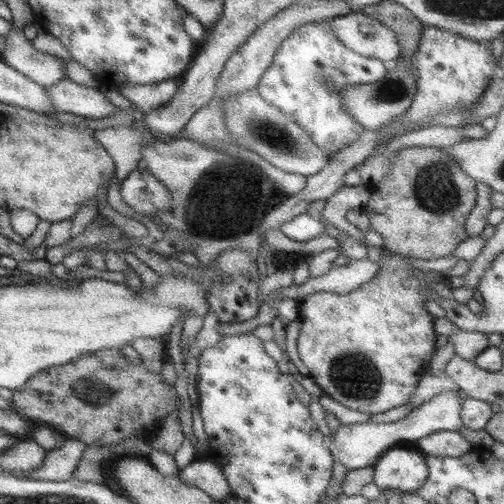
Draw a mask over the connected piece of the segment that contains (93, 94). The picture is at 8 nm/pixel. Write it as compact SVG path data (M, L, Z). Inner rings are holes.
M69 78L51 86L49 95L56 110L85 118L103 119L115 108L104 95L103 87L88 87Z

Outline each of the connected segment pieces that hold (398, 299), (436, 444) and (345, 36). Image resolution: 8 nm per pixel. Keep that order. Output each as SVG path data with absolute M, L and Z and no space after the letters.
M393 253L391 257L382 257L379 260L380 270L376 273L376 276L372 278L372 280L369 280L368 282L365 282L364 284L360 285L360 288L357 288L356 290L353 290L352 292L348 292L346 294L336 294L333 292L313 292L312 294L307 294L305 297L302 298L300 305L301 305L301 313L299 316L299 320L302 323L302 326L300 326L299 330L299 336L297 339L297 350L299 352L299 357L306 365L306 368L310 371L310 377L314 379L314 382L318 384L318 386L322 389L323 393L325 395L329 395L331 399L336 400L339 404L342 404L343 406L346 406L347 408L352 408L354 411L360 411L360 412L368 412L368 414L377 415L379 413L385 413L386 411L389 411L390 409L400 407L403 405L406 405L412 400L412 396L414 396L414 392L416 392L416 388L418 388L418 382L420 379L420 375L422 373L426 372L429 369L430 361L432 360L432 357L434 356L436 350L435 350L435 342L437 339L437 331L434 330L434 322L436 321L436 318L433 314L431 314L428 311L428 308L426 308L426 302L428 302L429 298L425 295L425 290L433 290L431 285L426 282L426 279L424 277L415 277L413 275L413 271L417 272L418 270L413 269L408 262L408 257L405 255L399 255L398 253Z
M450 430L434 432L416 441L415 449L424 455L459 457L470 452L474 447L459 432Z
M361 11L338 16L330 20L328 26L330 32L336 36L336 40L342 41L342 44L354 52L359 52L362 56L378 58L384 62L388 71L397 67L402 45L395 30Z

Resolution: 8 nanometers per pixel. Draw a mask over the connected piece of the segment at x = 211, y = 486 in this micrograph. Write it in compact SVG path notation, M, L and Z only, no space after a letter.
M198 458L180 469L177 477L188 486L197 486L214 501L224 502L232 497L233 490L223 474L223 468L210 458Z

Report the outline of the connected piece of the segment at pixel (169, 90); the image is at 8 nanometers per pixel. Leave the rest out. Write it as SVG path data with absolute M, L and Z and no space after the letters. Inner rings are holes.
M170 80L167 84L166 82L154 84L122 83L116 89L140 111L147 113L150 112L150 109L165 106L172 95L176 94L179 86L178 82Z

